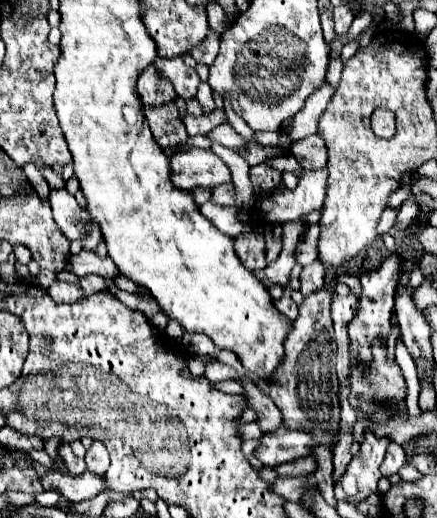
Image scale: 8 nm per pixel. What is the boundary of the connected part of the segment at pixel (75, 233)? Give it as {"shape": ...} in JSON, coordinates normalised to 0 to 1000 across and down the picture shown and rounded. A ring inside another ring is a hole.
{"shape":[[[146,361],[114,365],[110,392],[119,400],[128,434],[142,442],[142,450],[160,465],[169,465],[169,461],[188,465],[188,477],[201,485],[211,485],[233,465],[233,450],[224,450],[224,434],[215,434],[215,427],[206,427],[206,411],[188,407],[183,396],[174,392],[174,384],[165,376],[156,376],[156,369]]]}

